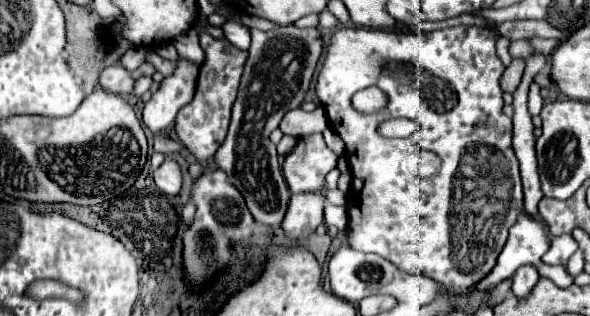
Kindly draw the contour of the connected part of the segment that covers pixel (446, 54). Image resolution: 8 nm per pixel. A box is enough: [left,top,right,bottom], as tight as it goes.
[315,26,523,290]

